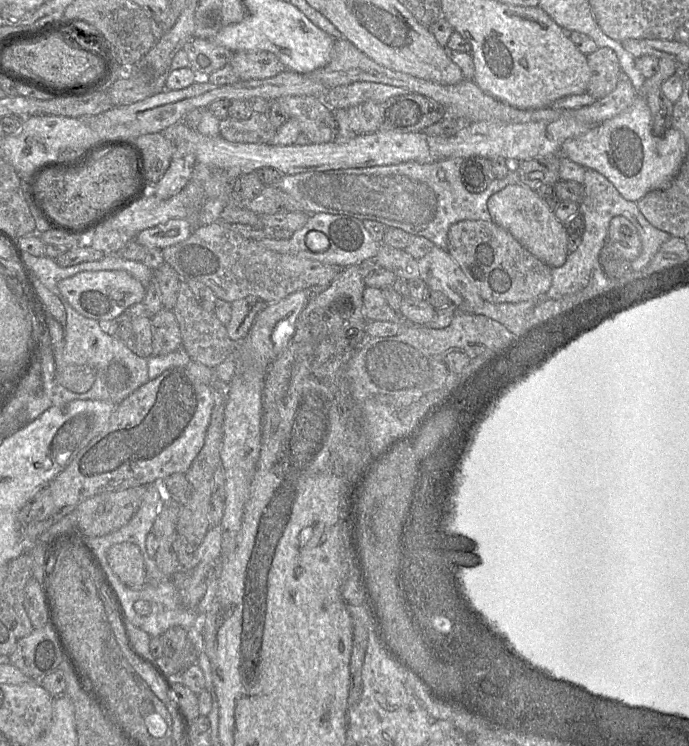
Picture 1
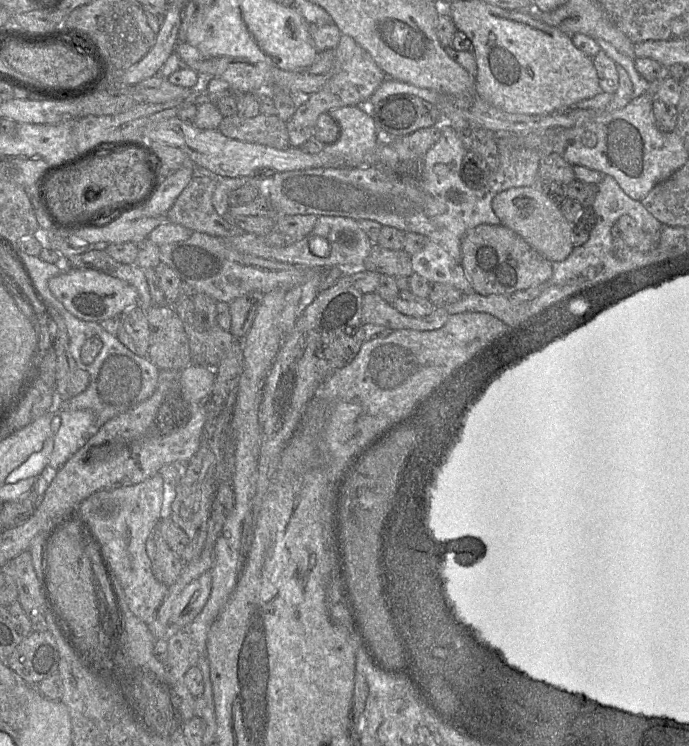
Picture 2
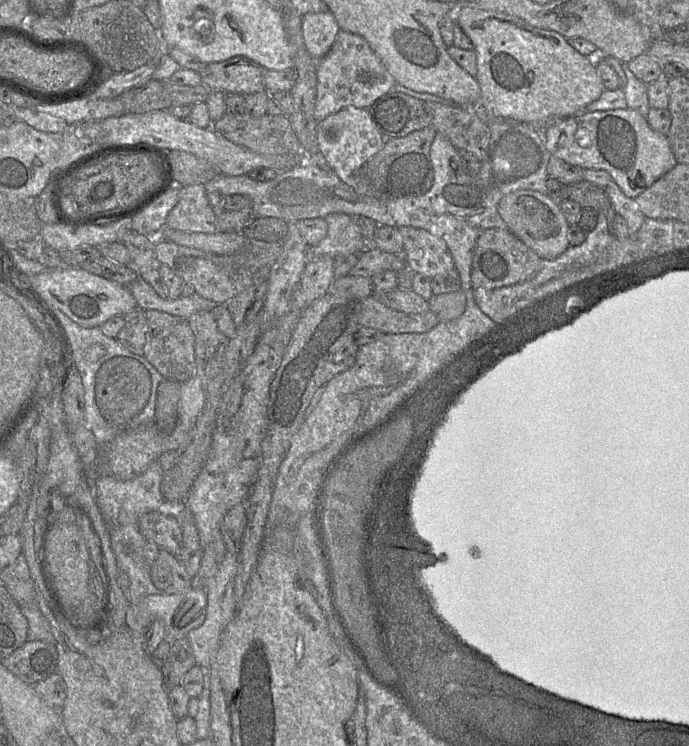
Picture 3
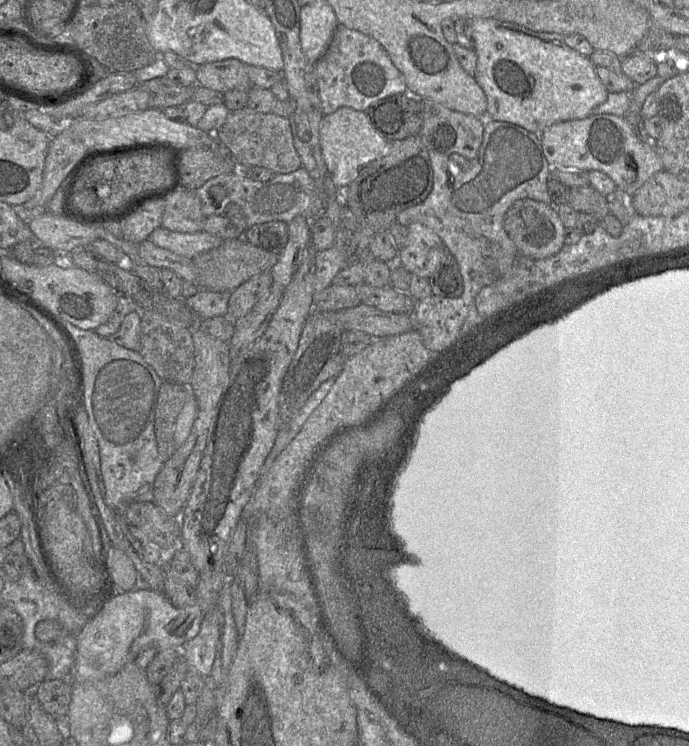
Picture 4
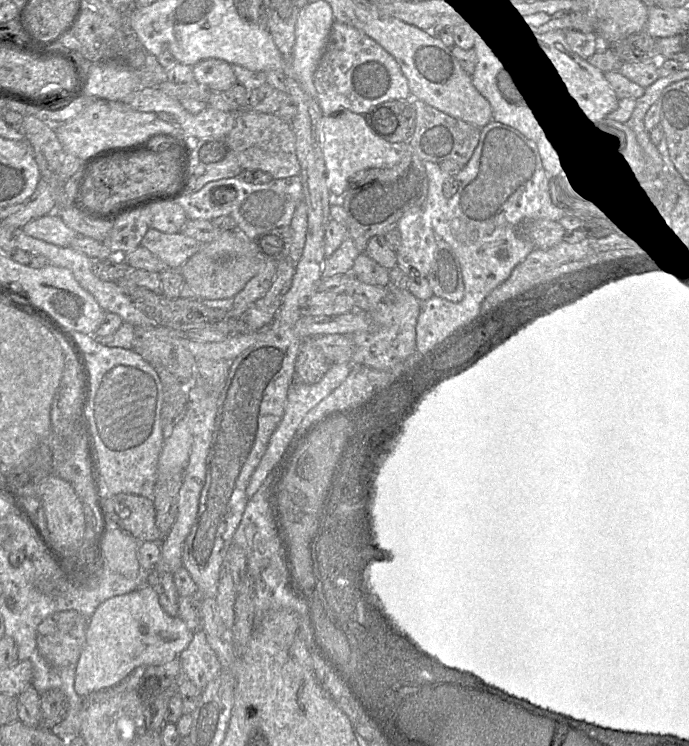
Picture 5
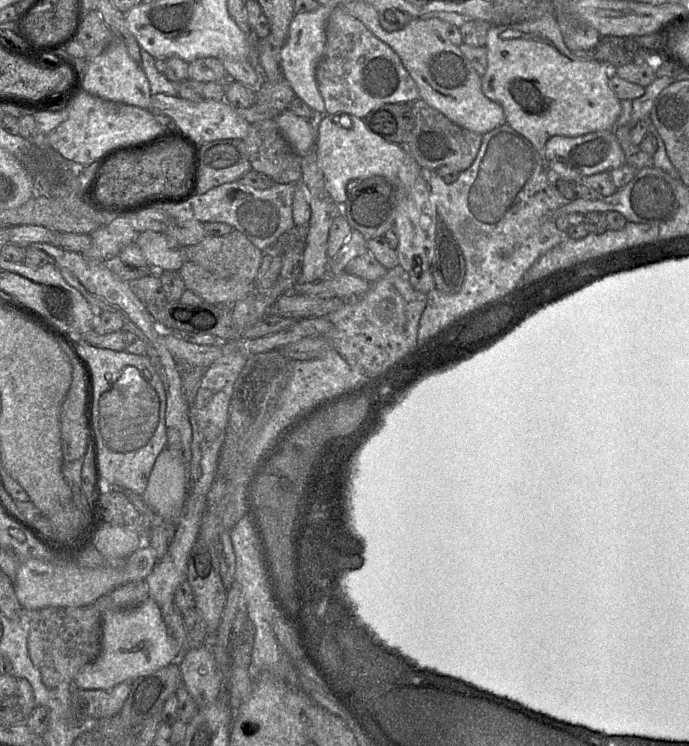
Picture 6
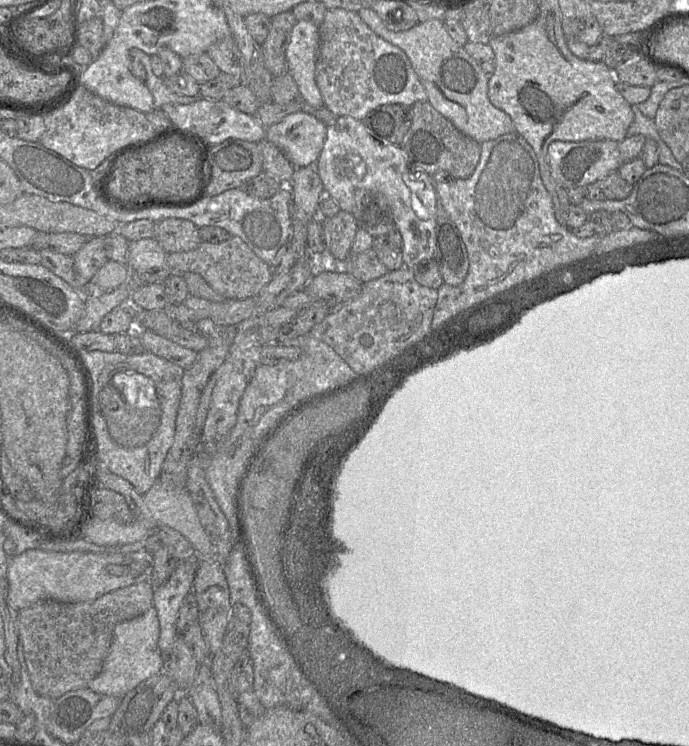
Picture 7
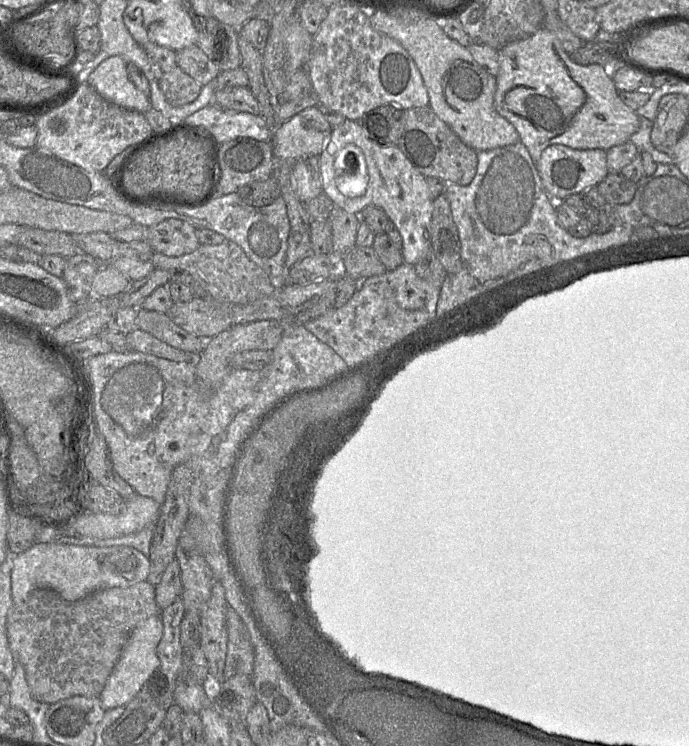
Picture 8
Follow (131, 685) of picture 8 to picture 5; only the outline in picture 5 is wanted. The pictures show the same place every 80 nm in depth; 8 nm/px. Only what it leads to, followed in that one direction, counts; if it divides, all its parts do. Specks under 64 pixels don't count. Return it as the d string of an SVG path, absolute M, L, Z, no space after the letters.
M148 585L112 597L99 605L88 620L85 645L75 668L74 690L77 695L85 697L116 686L138 666L162 665L179 658L192 641L194 633L179 616L172 617L164 611L157 592Z

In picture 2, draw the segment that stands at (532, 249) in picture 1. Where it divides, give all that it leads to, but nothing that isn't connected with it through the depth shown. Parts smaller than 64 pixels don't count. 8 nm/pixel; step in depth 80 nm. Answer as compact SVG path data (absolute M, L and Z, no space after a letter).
M512 187L498 193L491 202L494 213L505 226L520 236L550 263L563 261L573 249L572 223L563 216L560 205L551 201L538 187Z

